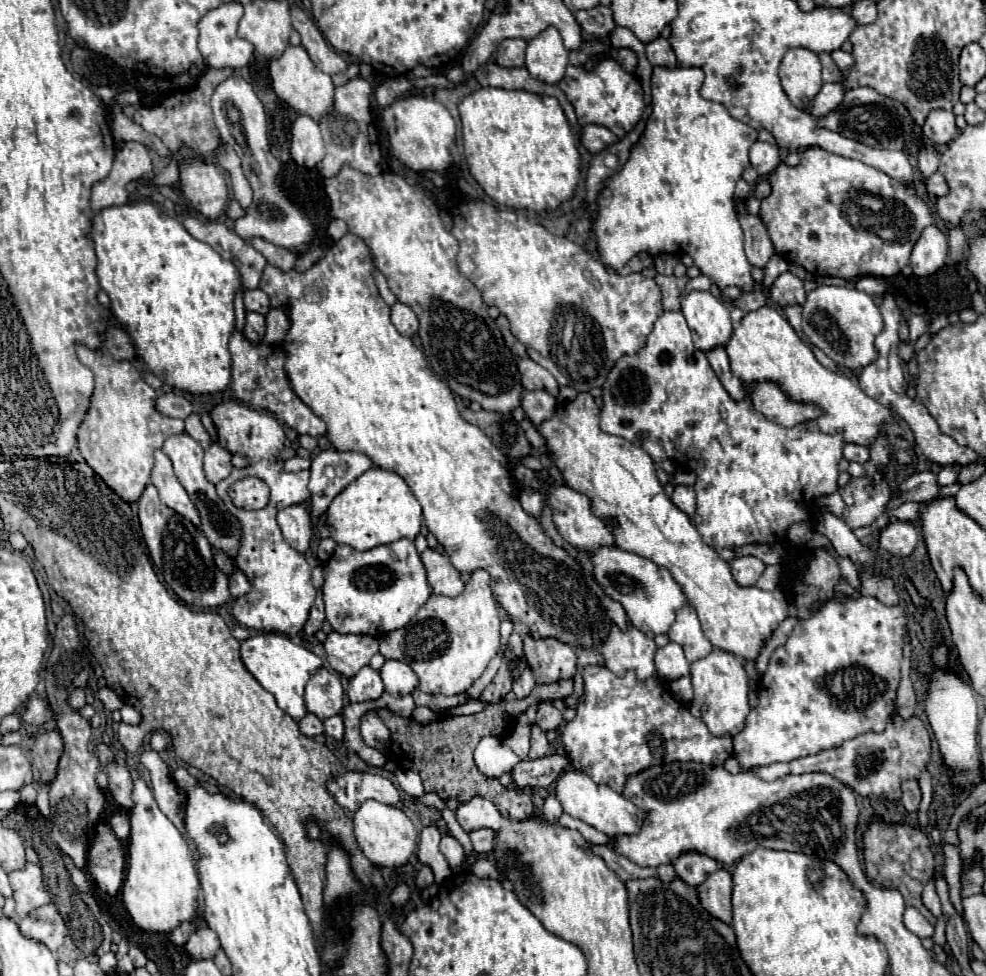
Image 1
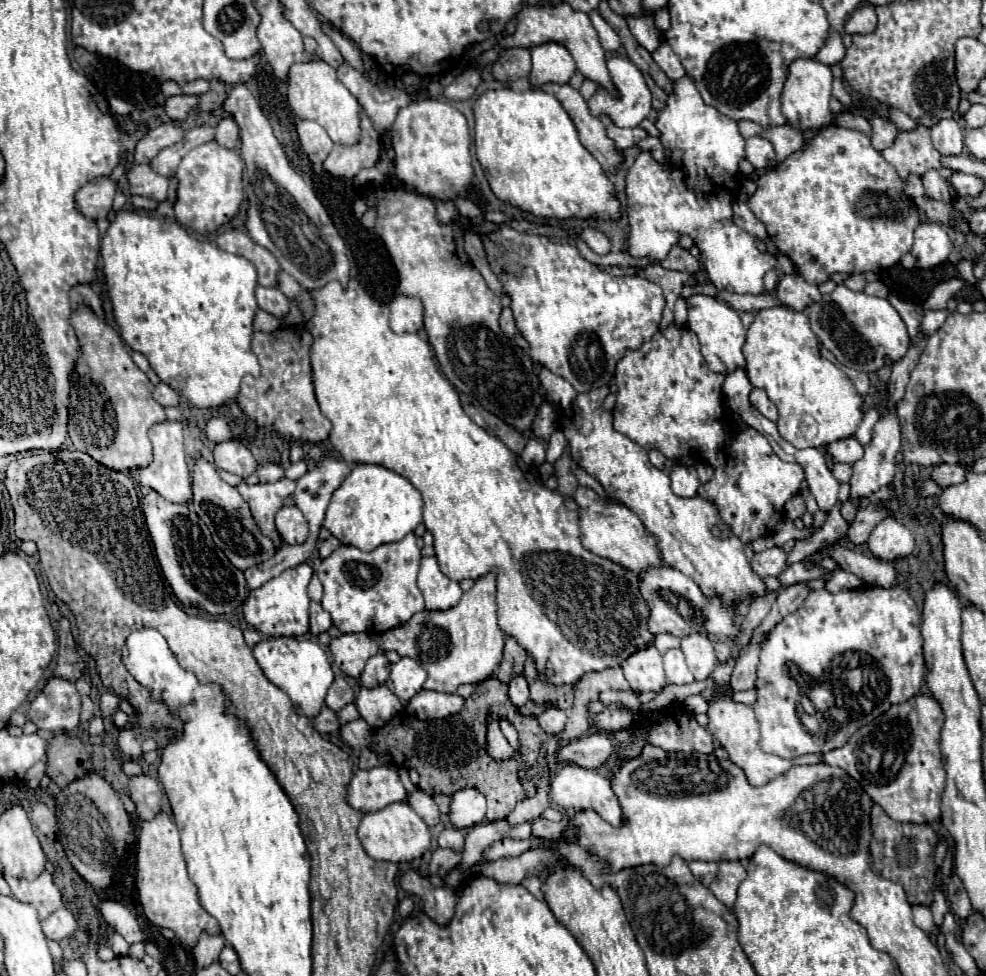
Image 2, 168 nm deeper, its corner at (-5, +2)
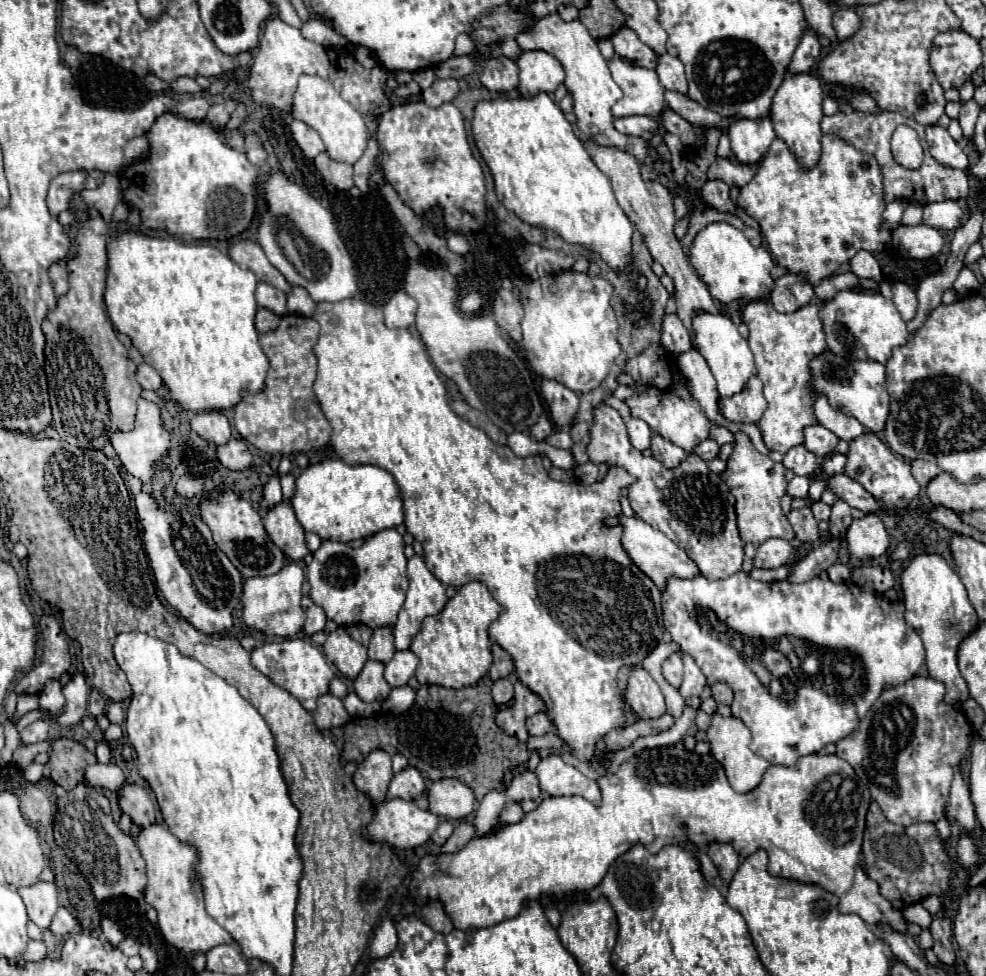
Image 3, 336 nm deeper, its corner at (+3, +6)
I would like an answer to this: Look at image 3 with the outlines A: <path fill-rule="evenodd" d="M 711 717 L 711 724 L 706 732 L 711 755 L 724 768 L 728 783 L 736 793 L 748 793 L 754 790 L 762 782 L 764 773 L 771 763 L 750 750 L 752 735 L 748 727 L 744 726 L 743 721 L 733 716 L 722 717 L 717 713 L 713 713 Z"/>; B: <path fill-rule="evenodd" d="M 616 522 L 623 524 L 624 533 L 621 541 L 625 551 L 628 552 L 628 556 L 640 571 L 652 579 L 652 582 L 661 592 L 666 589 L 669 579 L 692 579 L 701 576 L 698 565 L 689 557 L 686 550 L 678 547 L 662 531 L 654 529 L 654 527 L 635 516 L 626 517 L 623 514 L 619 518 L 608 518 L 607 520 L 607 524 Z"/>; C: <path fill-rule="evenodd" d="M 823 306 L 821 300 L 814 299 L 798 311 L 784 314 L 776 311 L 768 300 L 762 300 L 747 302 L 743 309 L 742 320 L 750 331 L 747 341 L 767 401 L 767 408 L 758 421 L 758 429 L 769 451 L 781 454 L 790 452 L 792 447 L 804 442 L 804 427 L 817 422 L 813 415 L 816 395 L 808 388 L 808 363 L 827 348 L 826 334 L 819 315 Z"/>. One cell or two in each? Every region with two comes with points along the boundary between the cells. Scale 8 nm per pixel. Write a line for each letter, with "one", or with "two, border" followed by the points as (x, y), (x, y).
A: one
B: one
C: one

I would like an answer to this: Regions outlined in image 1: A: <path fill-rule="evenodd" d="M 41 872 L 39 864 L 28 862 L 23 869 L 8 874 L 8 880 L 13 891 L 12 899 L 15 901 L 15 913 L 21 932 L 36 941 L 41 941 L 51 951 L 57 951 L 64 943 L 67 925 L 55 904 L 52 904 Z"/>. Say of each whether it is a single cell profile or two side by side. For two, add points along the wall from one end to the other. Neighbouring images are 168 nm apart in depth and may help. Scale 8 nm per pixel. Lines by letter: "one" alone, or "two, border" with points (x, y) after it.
A: two, border (51, 904), (38, 906), (23, 918), (17, 919)

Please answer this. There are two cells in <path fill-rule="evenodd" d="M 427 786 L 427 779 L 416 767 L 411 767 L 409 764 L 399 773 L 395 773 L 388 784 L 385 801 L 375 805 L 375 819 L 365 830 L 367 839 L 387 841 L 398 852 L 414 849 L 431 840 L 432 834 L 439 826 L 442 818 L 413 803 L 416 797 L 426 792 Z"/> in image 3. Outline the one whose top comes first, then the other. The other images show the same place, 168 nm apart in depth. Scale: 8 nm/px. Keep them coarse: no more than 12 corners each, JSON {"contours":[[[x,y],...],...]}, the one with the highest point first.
{"contours":[[[408,764],[392,776],[385,800],[413,801],[427,779]],[[413,801],[375,805],[368,840],[398,852],[431,840],[442,818]]]}

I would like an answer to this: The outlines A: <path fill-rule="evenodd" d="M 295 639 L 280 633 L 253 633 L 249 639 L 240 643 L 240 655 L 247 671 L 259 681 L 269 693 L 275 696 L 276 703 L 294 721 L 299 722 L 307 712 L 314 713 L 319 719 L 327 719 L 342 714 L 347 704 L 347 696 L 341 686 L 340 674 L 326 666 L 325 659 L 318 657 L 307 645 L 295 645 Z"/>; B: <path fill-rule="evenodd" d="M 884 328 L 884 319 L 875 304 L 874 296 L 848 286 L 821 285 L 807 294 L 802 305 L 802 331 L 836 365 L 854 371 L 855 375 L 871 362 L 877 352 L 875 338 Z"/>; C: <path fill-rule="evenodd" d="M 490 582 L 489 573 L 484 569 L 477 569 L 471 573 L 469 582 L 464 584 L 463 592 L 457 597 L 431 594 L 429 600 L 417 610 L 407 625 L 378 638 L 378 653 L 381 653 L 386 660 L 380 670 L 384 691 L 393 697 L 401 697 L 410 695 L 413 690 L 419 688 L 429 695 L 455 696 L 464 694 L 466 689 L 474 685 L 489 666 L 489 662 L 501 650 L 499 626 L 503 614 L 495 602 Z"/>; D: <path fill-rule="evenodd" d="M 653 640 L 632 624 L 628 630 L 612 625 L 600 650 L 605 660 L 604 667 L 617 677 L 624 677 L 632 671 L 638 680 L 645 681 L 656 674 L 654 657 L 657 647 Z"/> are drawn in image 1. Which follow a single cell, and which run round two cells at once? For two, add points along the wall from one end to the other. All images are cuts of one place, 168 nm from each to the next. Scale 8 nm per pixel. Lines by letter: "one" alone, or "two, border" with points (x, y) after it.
A: two, border (326, 666), (315, 672), (304, 686), (303, 700), (308, 711)
B: one
C: two, border (386, 660), (395, 659), (406, 662), (417, 678), (418, 687)
D: one

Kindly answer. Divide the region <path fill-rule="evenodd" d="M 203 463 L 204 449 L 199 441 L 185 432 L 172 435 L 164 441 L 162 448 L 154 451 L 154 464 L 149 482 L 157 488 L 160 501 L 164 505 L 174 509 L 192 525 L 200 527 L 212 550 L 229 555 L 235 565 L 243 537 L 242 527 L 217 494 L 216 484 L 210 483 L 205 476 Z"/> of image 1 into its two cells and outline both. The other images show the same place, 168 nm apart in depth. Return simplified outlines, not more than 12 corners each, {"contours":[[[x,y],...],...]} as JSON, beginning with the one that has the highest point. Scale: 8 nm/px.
{"contours":[[[191,435],[168,437],[162,449],[199,513],[212,550],[235,565],[243,537],[203,468]],[[162,448],[154,451],[149,482],[160,501],[200,527],[189,494]]]}

